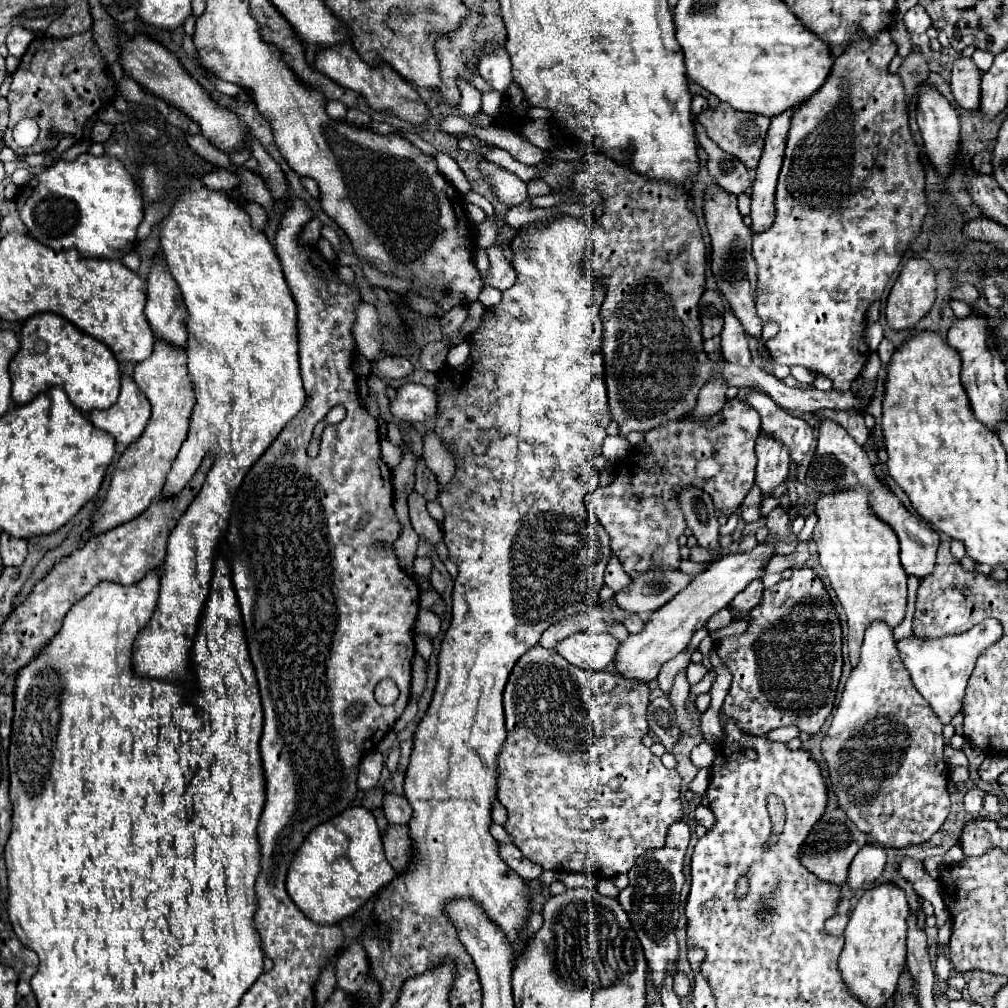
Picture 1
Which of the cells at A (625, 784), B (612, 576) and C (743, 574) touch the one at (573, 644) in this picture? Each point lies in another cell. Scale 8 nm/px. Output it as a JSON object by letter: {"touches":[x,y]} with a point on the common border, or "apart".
{"A":{"touches":[575,665]},"B":"apart","C":{"touches":[616,652]}}

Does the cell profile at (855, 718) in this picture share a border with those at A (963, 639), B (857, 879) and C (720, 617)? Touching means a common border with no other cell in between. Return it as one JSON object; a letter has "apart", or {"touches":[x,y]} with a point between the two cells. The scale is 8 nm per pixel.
{"A":{"touches":[916,687]},"B":{"touches":[878,845]},"C":"apart"}

